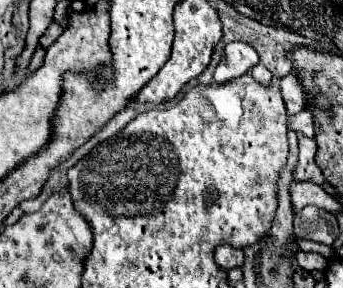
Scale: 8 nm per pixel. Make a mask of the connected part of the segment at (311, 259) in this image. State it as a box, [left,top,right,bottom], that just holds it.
[295,250,327,272]

